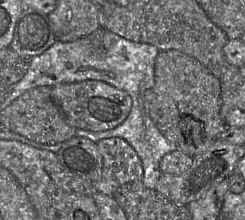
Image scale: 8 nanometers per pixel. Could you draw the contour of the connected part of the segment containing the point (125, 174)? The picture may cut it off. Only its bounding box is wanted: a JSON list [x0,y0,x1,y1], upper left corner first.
[94,137,141,196]

